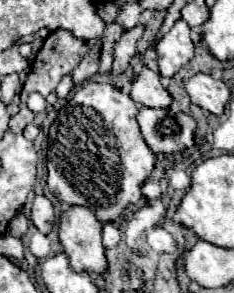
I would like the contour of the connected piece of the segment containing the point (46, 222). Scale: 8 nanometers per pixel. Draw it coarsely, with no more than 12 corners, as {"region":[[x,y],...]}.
{"region":[[46,196],[32,202],[32,224],[48,234],[56,222]]}

